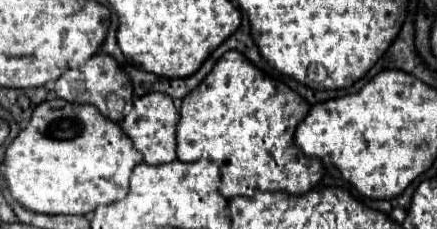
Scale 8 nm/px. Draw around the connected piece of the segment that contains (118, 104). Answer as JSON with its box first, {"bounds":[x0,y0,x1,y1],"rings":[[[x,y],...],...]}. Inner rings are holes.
{"bounds":[54,52,134,122],"rings":[[[98,52],[88,62],[84,62],[82,66],[64,72],[56,80],[54,90],[60,98],[64,98],[68,102],[96,106],[106,118],[110,118],[114,122],[120,122],[130,112],[132,102],[134,102],[134,88],[132,88],[130,76],[120,68],[120,64],[114,56],[108,56],[104,52]]]}

